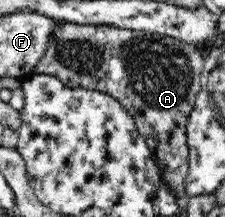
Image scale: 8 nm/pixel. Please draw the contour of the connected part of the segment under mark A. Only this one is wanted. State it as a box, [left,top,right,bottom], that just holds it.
[34,17,204,199]

